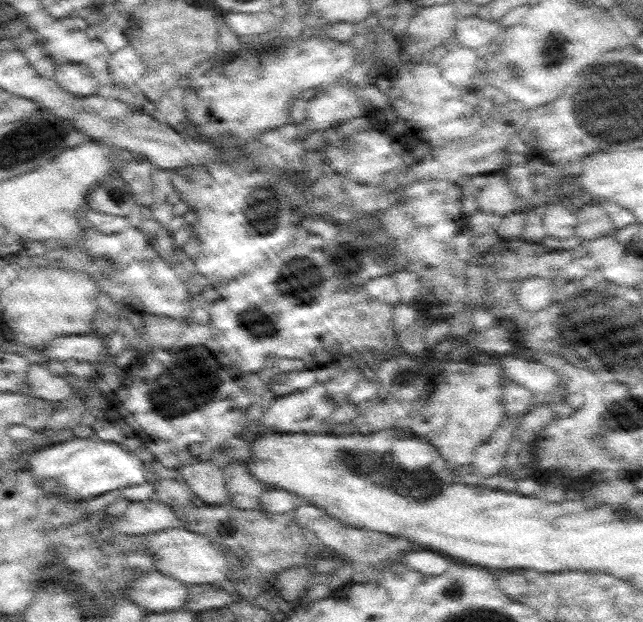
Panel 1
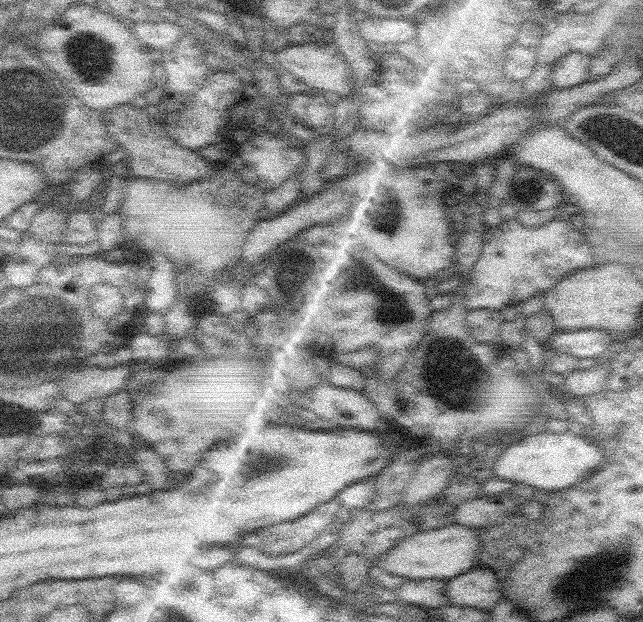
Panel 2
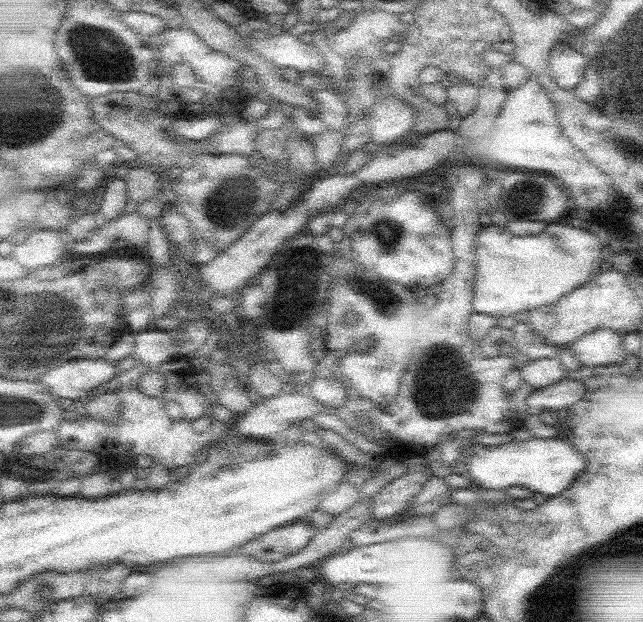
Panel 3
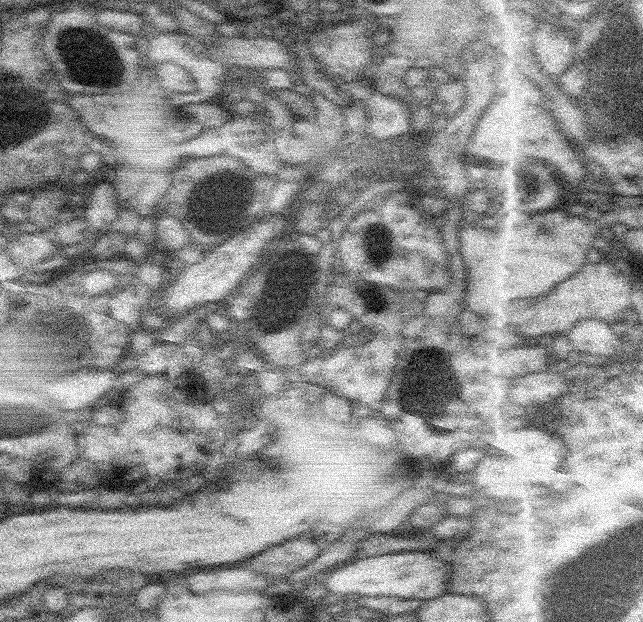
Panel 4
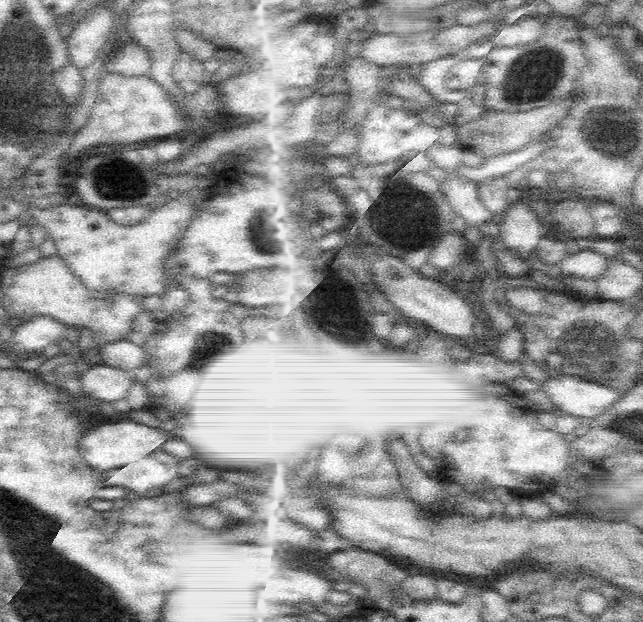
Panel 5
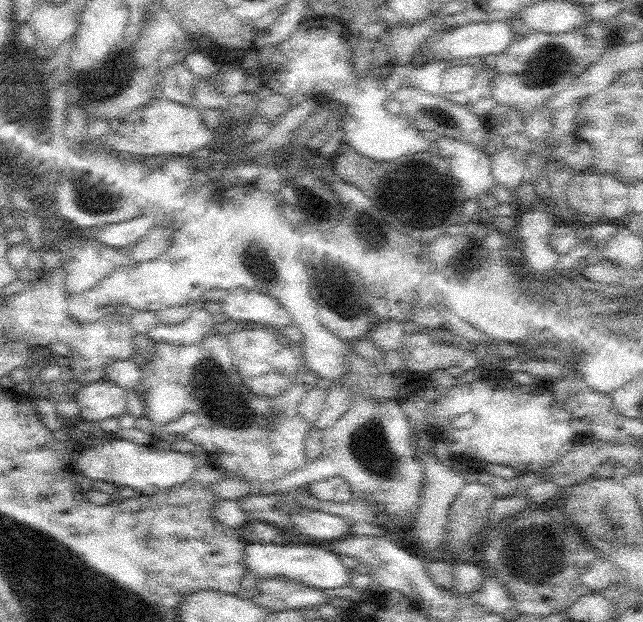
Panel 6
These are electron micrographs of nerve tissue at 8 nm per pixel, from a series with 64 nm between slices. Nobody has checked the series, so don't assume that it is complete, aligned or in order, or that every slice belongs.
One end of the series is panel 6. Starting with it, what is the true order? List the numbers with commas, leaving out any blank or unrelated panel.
6, 5, 4, 3, 2, 1

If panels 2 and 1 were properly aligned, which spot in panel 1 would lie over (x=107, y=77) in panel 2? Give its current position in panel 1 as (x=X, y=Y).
(x=532, y=71)

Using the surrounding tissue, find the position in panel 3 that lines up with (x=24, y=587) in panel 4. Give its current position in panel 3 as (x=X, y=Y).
(x=12, y=576)

